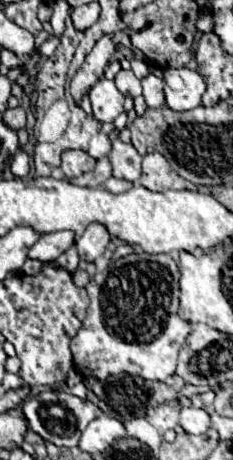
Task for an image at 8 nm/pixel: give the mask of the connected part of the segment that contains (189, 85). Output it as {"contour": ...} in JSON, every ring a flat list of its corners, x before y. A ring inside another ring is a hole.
{"contour":[[187,67,165,71,165,101,173,111,187,111,201,105,205,81,197,71]]}

